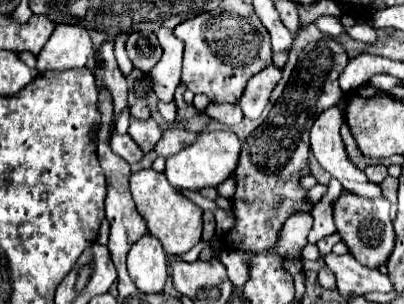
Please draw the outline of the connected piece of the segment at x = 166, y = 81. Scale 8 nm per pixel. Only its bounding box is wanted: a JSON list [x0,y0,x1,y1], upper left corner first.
[147,28,183,102]

